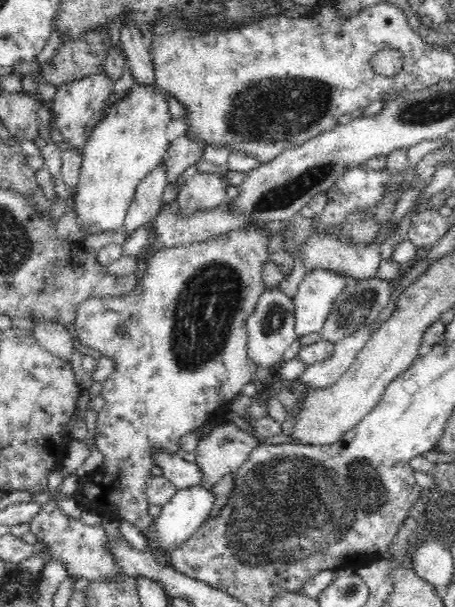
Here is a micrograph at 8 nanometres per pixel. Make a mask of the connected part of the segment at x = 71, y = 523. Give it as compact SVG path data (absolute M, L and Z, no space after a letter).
M51 499L42 505L41 512L30 523L30 531L43 541L48 547L48 553L54 561L60 561L65 565L68 575L88 581L120 580L123 573L116 564L116 559L108 550L109 537L105 533L103 525L84 525L80 520L68 517L57 503L57 499Z

